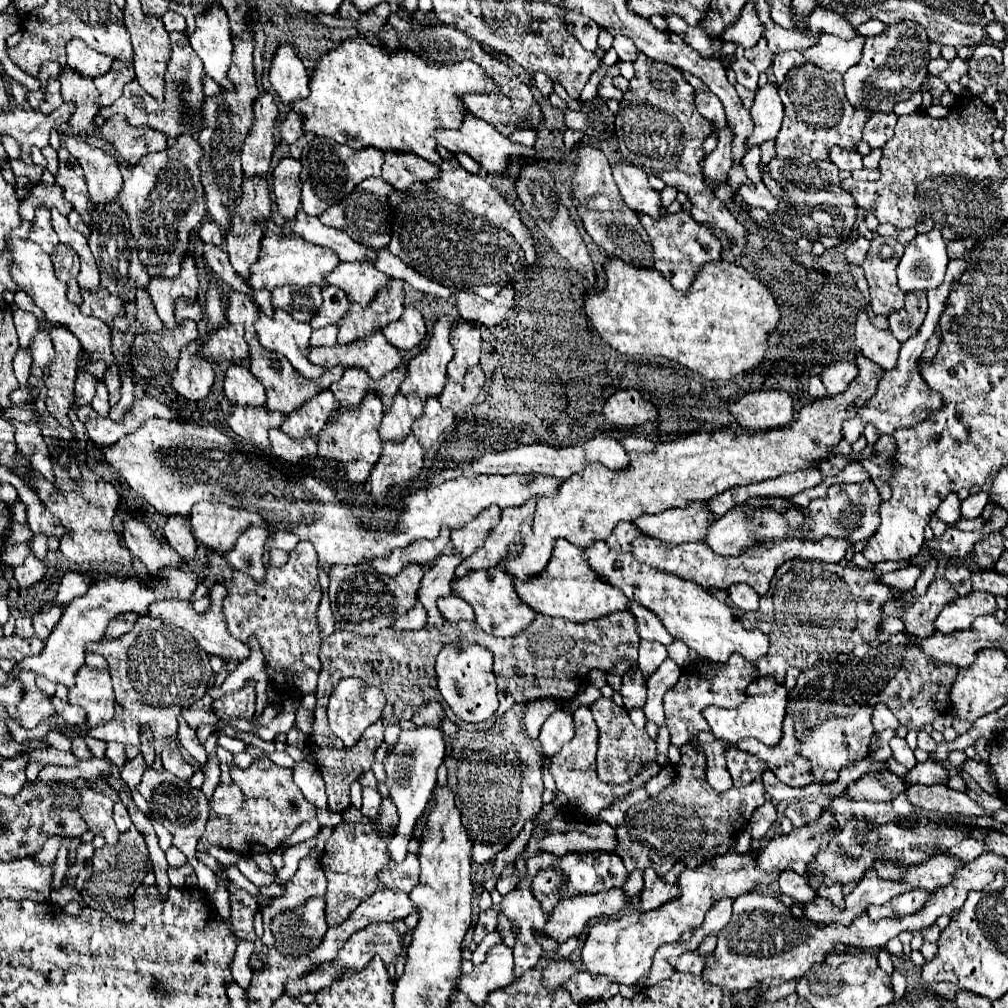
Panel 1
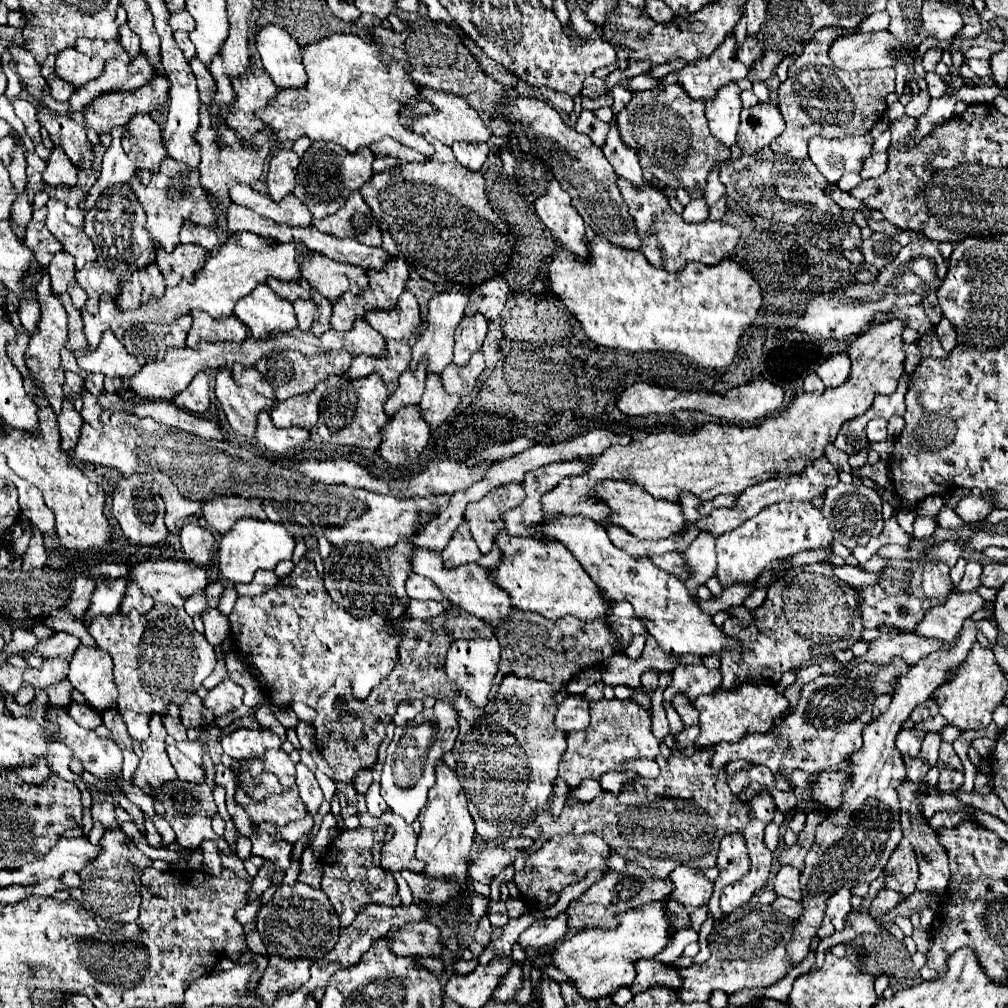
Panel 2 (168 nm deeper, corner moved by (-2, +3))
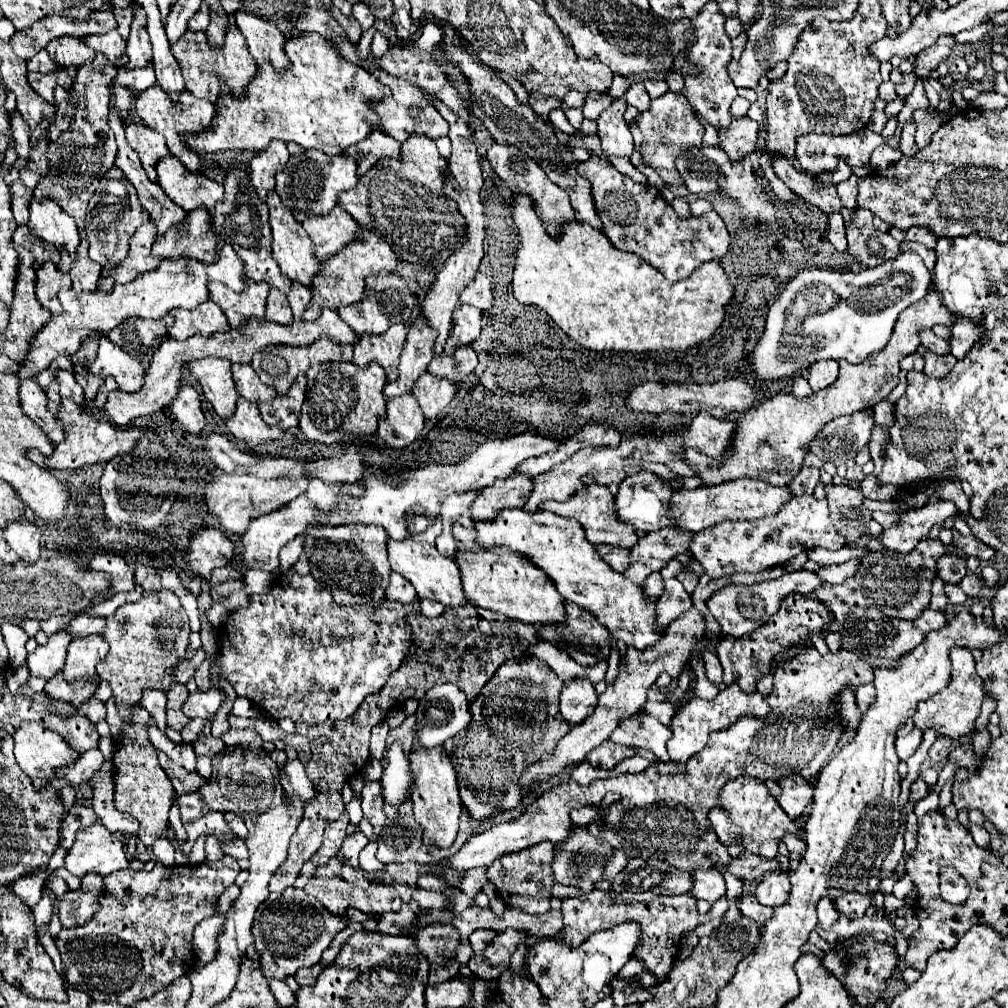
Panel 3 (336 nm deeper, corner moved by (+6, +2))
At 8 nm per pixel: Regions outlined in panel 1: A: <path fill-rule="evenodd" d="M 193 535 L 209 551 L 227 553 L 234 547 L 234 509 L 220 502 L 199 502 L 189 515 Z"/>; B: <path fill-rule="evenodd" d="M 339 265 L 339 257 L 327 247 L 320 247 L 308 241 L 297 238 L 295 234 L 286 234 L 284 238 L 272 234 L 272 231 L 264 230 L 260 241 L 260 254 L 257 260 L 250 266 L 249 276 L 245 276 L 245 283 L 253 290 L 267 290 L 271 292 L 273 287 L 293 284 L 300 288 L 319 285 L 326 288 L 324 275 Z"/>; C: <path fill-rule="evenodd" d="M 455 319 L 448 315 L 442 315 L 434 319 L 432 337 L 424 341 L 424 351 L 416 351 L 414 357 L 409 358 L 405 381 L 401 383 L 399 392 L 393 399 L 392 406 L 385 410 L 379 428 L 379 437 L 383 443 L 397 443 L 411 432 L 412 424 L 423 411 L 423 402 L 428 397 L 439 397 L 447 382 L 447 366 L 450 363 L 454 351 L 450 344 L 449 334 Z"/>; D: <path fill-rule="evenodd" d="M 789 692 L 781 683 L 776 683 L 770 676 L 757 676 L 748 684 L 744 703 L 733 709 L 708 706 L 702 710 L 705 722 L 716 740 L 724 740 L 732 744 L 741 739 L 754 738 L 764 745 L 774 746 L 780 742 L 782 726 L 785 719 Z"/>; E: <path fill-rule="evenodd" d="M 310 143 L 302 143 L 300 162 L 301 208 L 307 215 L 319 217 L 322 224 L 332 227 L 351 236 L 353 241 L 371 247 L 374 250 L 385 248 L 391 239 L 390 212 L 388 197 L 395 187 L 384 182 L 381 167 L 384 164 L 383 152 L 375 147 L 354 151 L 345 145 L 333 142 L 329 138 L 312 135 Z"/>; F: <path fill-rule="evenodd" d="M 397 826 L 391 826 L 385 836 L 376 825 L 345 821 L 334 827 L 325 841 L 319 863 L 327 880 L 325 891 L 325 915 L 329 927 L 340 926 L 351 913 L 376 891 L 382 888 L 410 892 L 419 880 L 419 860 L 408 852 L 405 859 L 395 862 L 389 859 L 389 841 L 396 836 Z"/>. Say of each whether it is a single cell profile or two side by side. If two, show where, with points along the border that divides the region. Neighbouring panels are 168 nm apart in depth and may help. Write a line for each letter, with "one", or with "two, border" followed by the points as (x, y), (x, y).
A: one
B: one
C: two, border (399, 392), (414, 393), (423, 401)
D: one
E: two, border (380, 176), (371, 176), (362, 180), (341, 200), (330, 206), (319, 218)
F: two, border (391, 860), (377, 874), (379, 881), (385, 887)

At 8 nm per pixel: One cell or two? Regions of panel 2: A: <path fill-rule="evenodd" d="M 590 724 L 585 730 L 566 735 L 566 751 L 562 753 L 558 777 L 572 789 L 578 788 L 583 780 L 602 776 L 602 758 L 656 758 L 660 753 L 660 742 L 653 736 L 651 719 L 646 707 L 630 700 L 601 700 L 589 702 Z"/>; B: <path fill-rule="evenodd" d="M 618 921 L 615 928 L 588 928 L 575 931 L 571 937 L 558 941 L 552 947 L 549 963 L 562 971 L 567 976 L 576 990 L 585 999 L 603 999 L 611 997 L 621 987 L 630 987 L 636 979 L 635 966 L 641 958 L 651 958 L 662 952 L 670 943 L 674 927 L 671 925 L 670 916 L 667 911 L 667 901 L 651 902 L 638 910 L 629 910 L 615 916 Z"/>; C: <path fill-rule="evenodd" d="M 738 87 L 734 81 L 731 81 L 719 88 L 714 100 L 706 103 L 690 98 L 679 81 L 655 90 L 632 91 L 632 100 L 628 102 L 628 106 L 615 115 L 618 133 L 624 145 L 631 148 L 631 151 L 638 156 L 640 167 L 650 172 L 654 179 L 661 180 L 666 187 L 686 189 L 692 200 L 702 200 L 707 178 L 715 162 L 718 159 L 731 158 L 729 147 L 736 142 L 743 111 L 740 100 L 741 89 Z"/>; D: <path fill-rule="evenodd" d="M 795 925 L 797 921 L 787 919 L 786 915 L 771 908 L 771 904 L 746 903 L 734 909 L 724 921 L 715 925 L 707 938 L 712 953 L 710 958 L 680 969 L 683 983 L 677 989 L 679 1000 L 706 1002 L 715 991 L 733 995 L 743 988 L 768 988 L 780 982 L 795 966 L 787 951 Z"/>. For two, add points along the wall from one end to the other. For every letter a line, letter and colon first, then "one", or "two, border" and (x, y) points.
A: one
B: one
C: two, border (705, 103), (704, 115), (709, 131), (728, 147)
D: one

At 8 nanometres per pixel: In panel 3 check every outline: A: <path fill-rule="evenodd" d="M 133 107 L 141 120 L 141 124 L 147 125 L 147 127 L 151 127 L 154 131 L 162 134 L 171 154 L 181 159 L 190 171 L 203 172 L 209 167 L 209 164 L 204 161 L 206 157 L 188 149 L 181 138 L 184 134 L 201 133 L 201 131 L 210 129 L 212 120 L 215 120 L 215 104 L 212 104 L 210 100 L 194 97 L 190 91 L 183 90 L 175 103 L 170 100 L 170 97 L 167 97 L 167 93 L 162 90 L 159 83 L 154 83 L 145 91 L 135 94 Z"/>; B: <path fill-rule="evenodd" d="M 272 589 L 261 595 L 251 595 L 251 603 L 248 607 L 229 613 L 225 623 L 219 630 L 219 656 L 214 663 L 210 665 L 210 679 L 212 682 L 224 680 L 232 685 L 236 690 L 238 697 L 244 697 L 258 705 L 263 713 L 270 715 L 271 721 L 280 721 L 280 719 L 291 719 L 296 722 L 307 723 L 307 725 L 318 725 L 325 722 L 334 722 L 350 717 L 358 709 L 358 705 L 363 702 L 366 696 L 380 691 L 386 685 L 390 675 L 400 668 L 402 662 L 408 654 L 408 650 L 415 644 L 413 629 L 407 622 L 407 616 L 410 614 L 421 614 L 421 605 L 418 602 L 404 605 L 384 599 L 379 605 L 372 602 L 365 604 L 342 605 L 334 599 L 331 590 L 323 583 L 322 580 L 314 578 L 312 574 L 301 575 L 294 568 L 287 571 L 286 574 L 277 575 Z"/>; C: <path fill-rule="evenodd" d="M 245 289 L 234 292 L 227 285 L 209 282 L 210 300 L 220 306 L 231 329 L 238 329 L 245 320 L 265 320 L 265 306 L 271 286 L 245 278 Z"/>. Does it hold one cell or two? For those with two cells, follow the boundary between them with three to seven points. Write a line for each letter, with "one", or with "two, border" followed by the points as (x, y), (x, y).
A: one
B: one
C: one

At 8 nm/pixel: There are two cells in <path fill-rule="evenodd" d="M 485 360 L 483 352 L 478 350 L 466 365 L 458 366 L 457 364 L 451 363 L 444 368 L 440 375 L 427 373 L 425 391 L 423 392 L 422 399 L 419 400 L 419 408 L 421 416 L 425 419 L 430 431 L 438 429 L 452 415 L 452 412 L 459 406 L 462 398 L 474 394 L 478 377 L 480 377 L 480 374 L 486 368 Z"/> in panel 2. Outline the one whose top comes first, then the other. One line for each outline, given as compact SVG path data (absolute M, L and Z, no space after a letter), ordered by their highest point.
M478 350L470 358L468 364L458 366L451 363L449 366L446 366L440 373L440 379L445 392L461 398L474 394L478 377L486 368L485 360L483 352Z
M427 373L425 391L419 400L419 408L430 431L438 429L452 415L460 401L461 397L445 392L440 375Z

